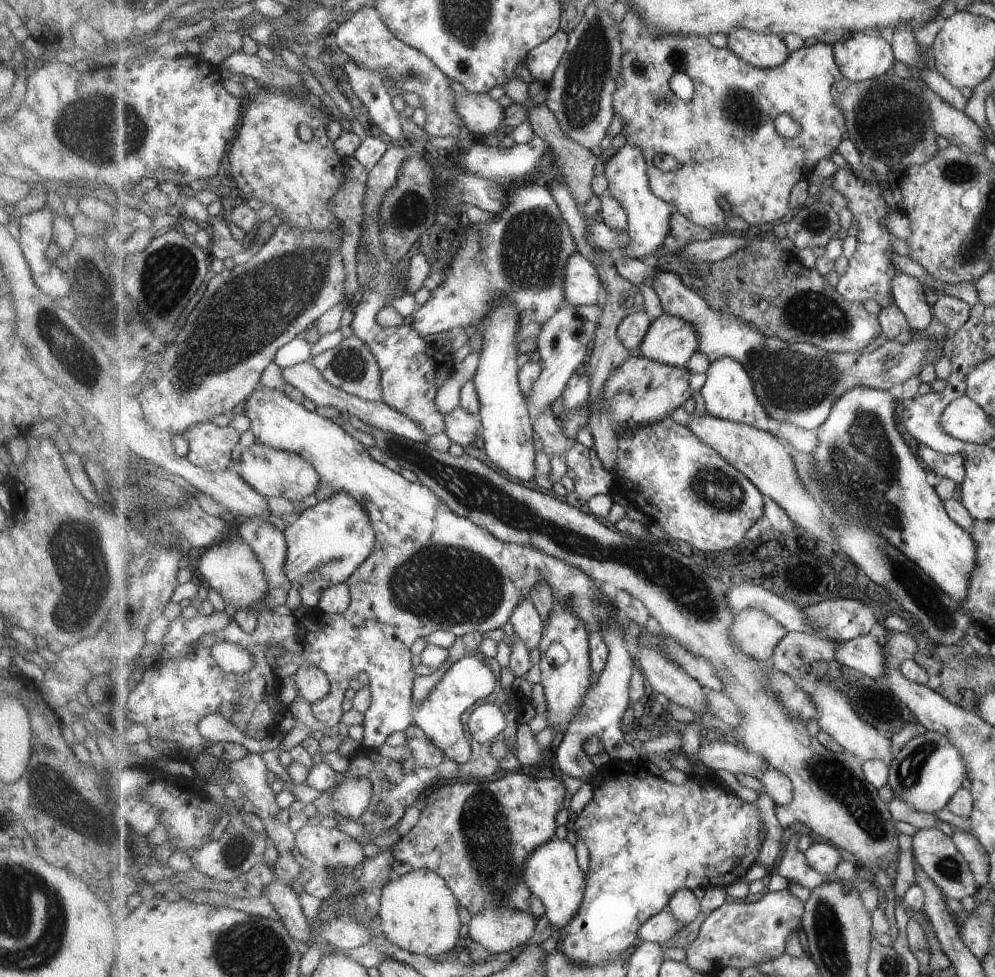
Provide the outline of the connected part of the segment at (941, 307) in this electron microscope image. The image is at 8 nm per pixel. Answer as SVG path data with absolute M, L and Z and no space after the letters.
M941 292L933 308L937 321L944 324L952 333L965 326L973 310L970 304L960 298Z

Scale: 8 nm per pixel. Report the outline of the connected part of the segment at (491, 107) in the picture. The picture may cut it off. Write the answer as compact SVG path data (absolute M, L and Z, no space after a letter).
M467 93L456 96L457 112L463 116L467 129L475 134L497 134L503 127L505 109L489 94Z

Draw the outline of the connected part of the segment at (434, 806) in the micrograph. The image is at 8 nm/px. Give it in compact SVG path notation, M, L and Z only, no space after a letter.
M523 769L509 771L505 777L492 782L443 784L424 798L425 807L417 824L394 844L395 864L389 878L401 878L413 870L433 870L452 888L457 902L472 917L493 906L531 914L529 902L534 895L521 874L529 854L556 836L557 814L563 808L567 794L563 782L553 778L531 778Z

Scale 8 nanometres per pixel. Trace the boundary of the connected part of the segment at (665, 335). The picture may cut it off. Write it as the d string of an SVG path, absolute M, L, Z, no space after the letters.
M663 312L649 327L638 356L684 368L699 347L699 336L691 322Z

